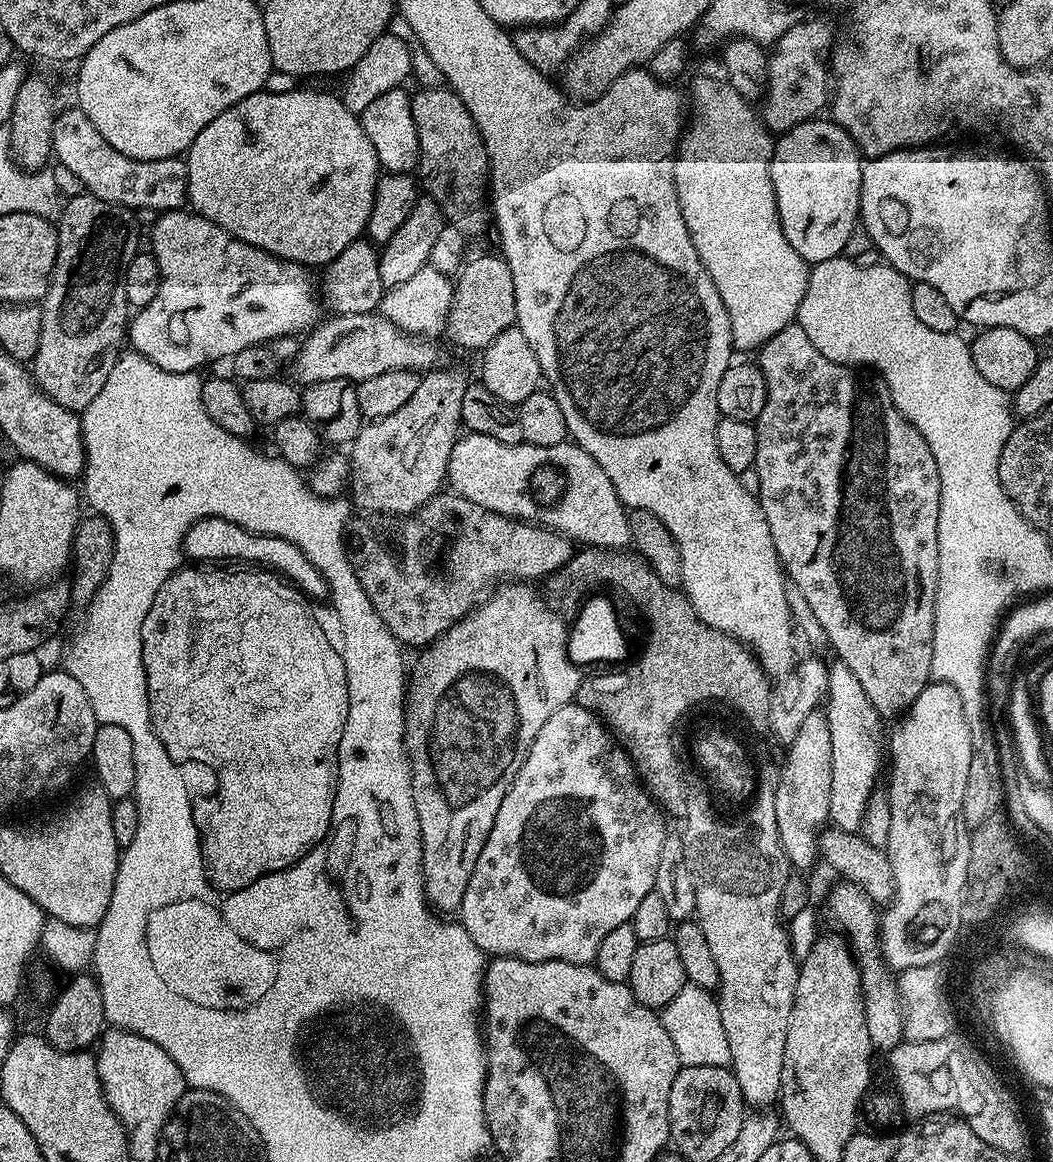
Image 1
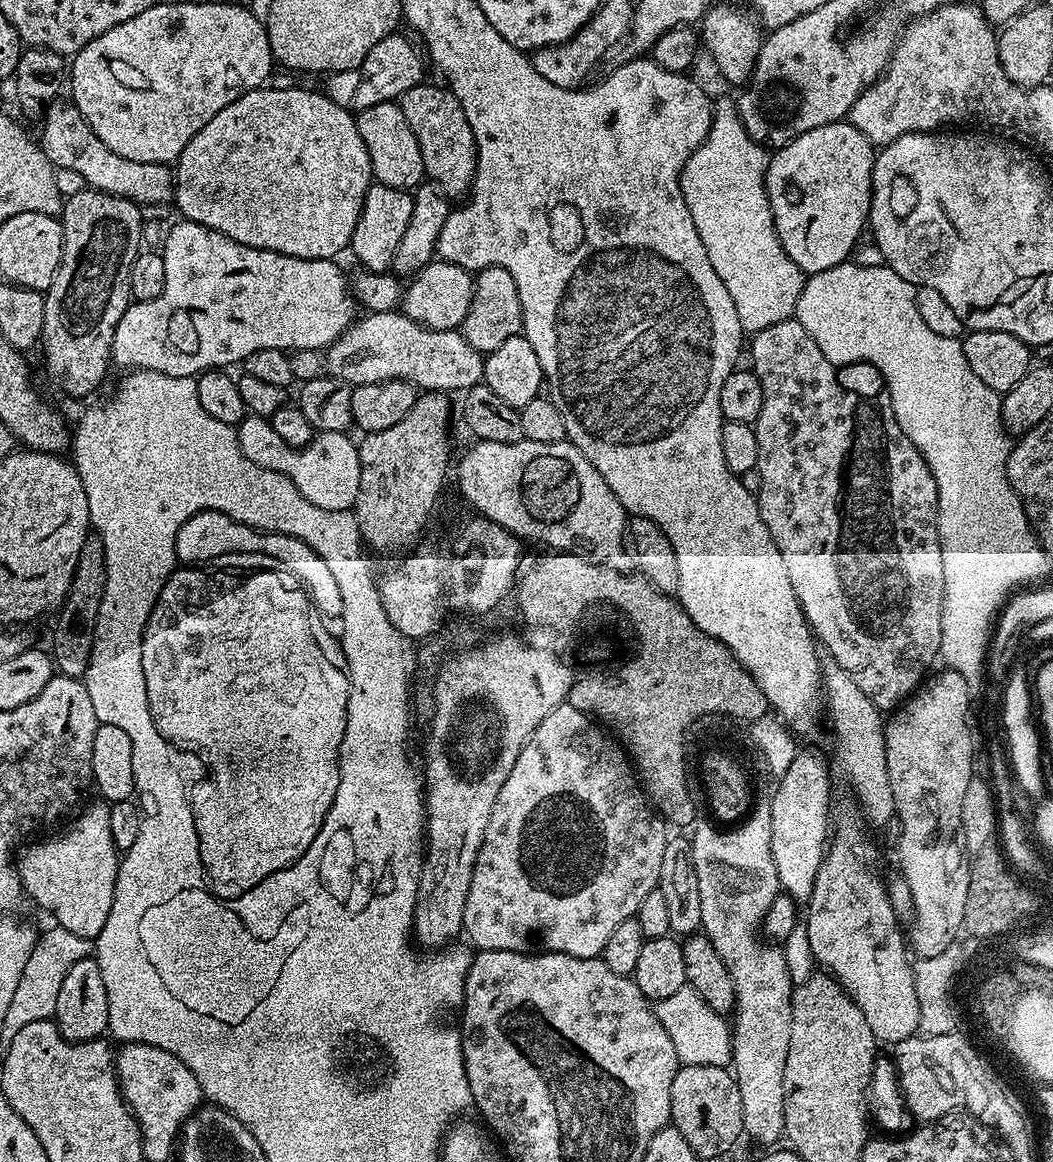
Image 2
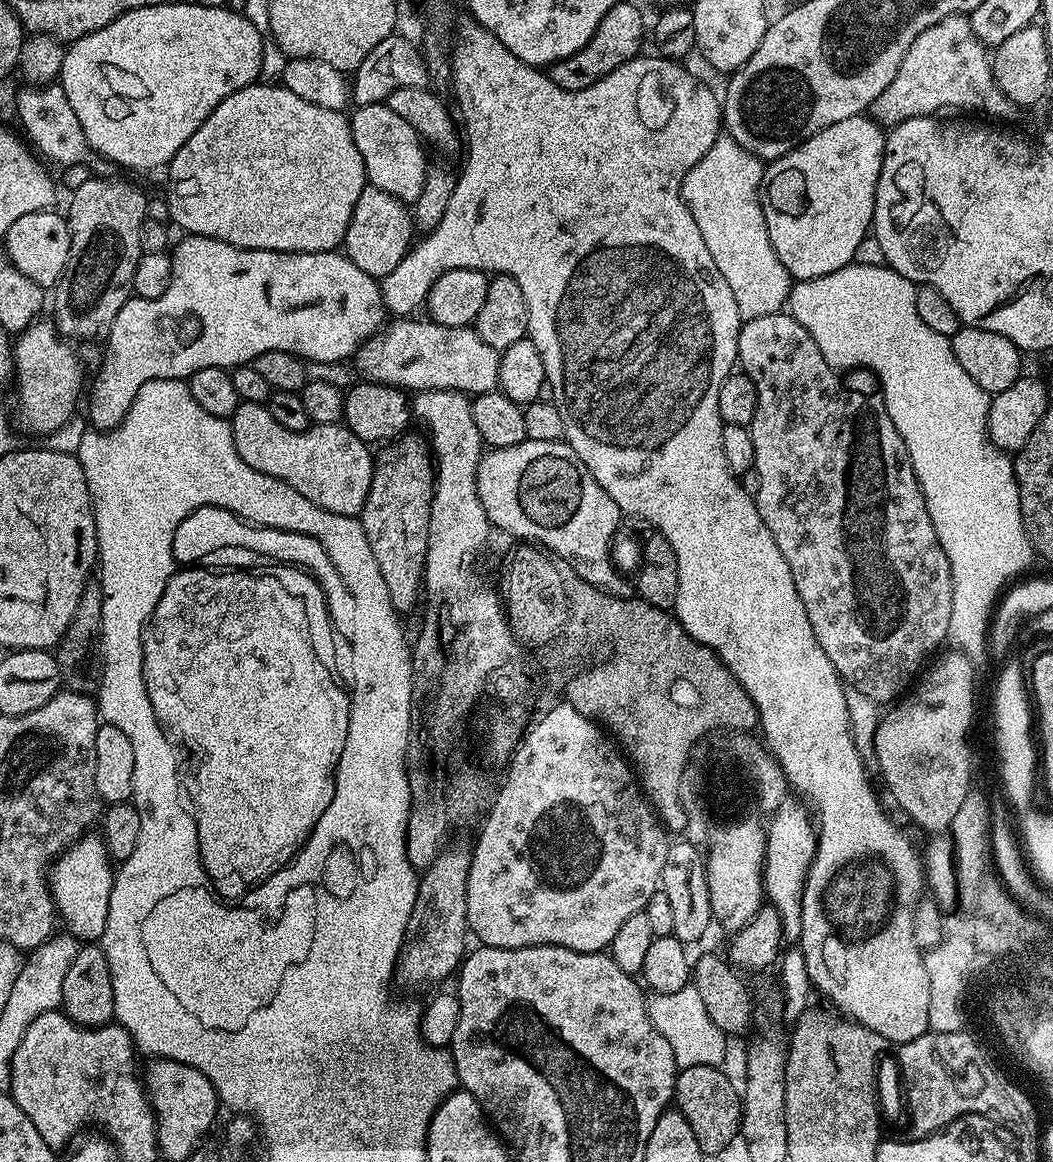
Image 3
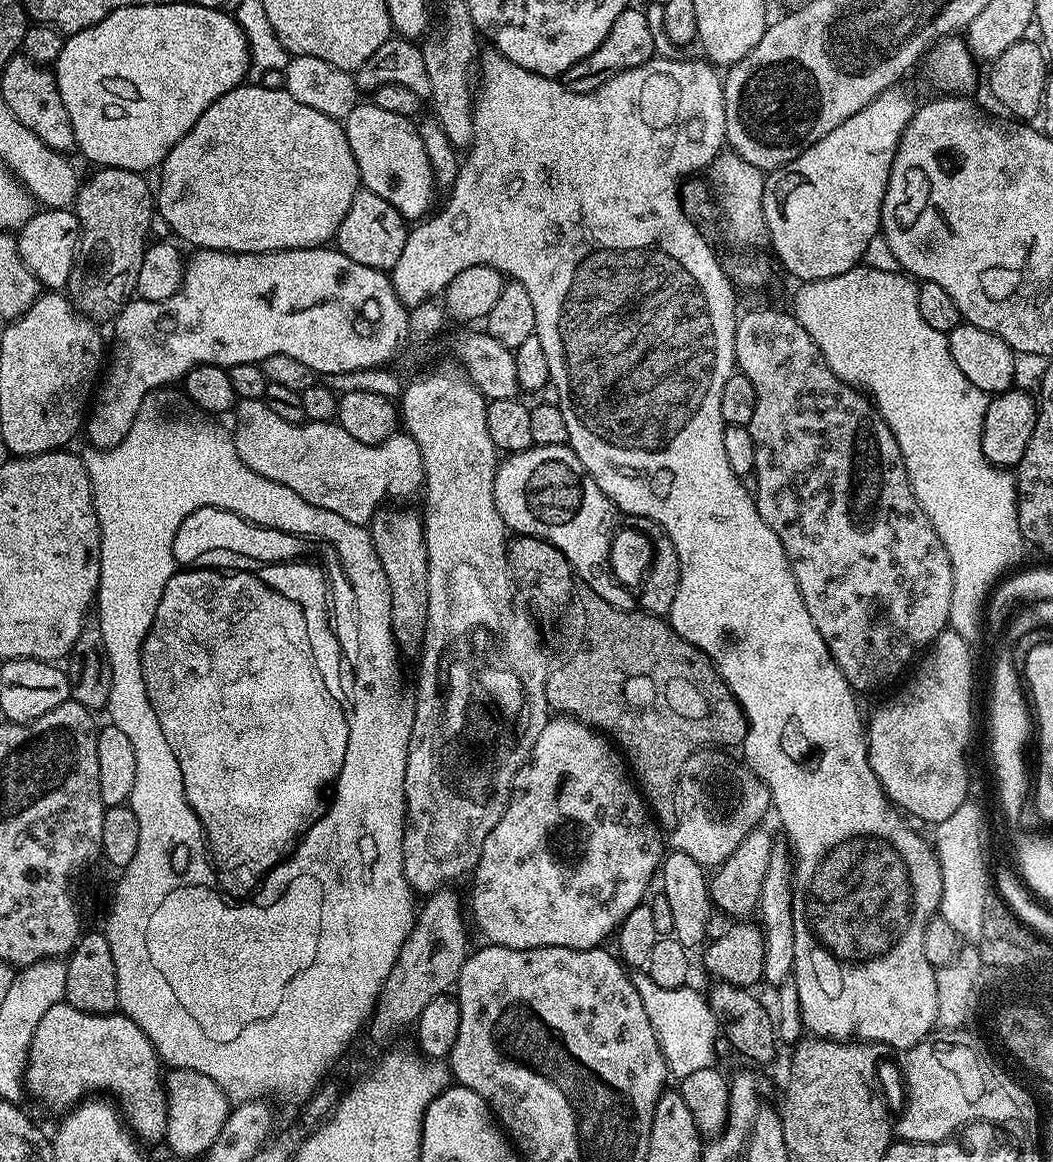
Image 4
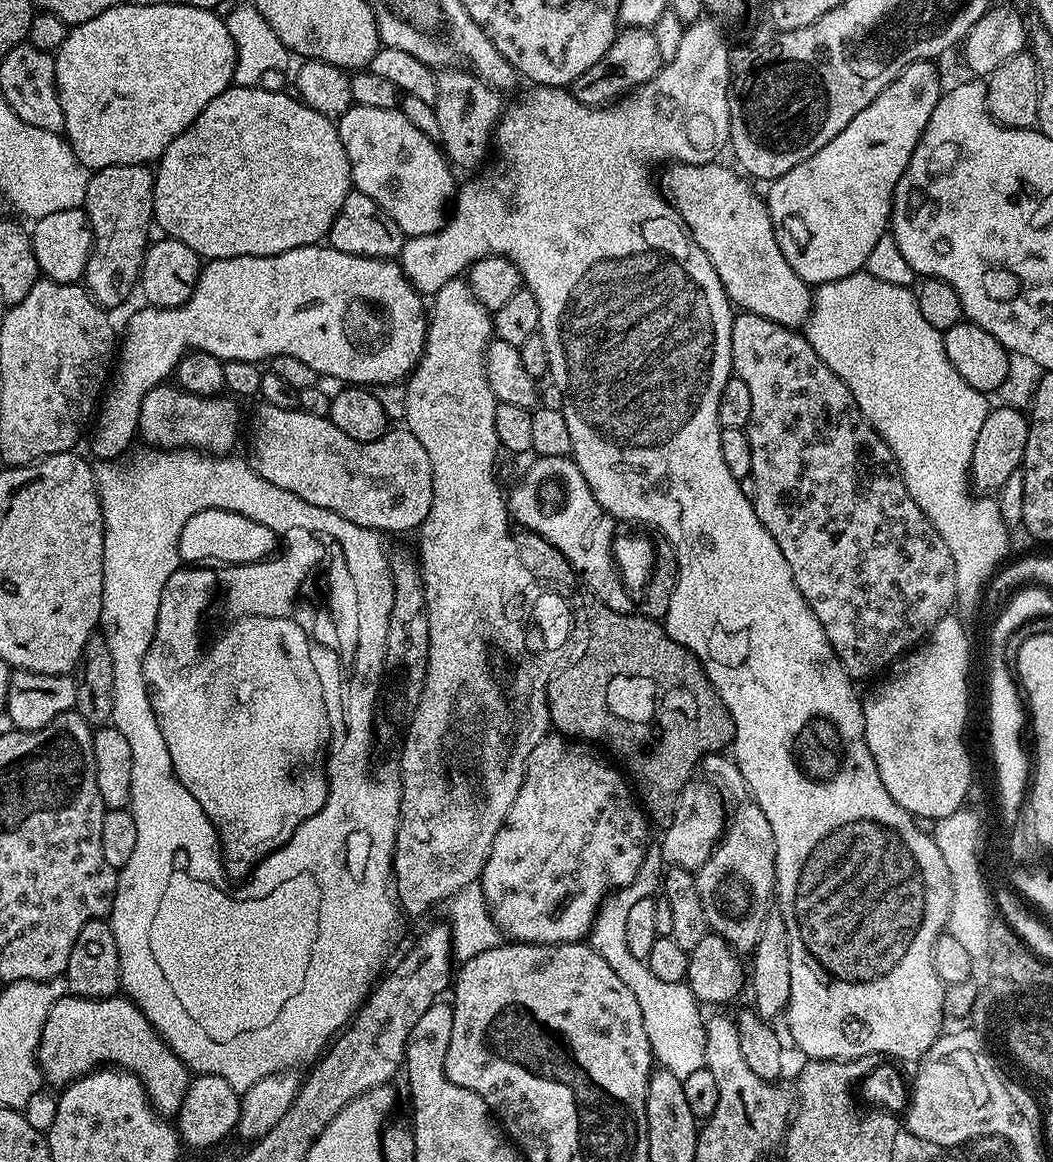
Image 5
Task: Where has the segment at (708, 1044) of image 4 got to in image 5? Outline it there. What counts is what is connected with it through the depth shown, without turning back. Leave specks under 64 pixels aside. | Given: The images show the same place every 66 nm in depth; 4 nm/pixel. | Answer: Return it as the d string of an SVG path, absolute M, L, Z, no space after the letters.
M650 850L644 855L642 866L634 878L624 888L617 888L609 895L600 908L600 915L592 924L590 933L590 946L599 956L606 958L606 963L610 965L610 970L626 982L626 986L634 993L634 999L638 1001L638 1006L642 1010L642 1022L646 1025L646 1038L650 1038L652 1055L655 1063L661 1069L674 1078L683 1080L694 1070L704 1067L706 1058L706 1016L703 1016L702 1005L696 999L687 983L675 984L674 982L662 982L662 978L657 978L655 974L650 974L647 963L634 954L630 954L630 949L626 947L626 914L644 896L652 896L662 884L662 859L659 851Z

